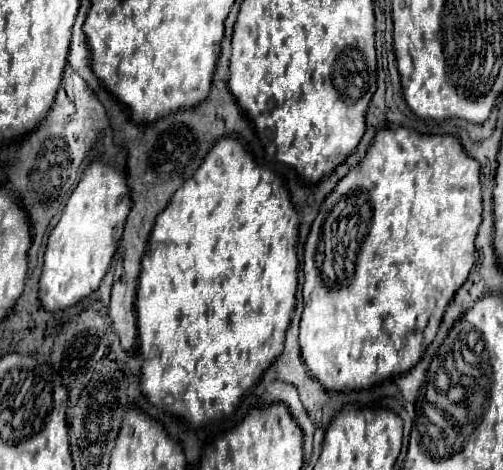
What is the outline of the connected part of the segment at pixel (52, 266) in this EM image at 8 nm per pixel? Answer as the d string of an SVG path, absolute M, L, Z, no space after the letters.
M92 161L48 237L40 275L40 301L46 311L64 311L98 289L116 253L130 205L130 189L124 173L102 161Z

